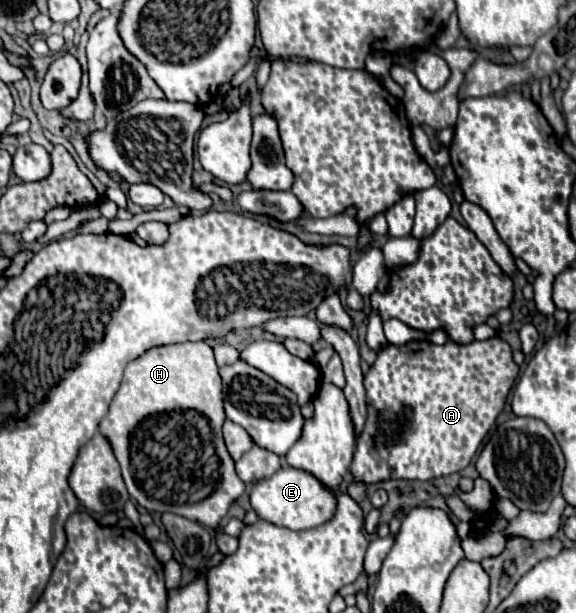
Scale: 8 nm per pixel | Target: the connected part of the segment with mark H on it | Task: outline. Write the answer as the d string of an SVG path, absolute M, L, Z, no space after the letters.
M186 341L152 347L126 365L122 385L110 403L108 415L100 421L98 431L108 439L120 463L130 497L144 509L158 513L170 511L198 521L200 525L216 527L232 501L246 491L246 485L238 479L234 461L222 441L224 419L222 381L218 365L214 363L212 347L206 341Z

